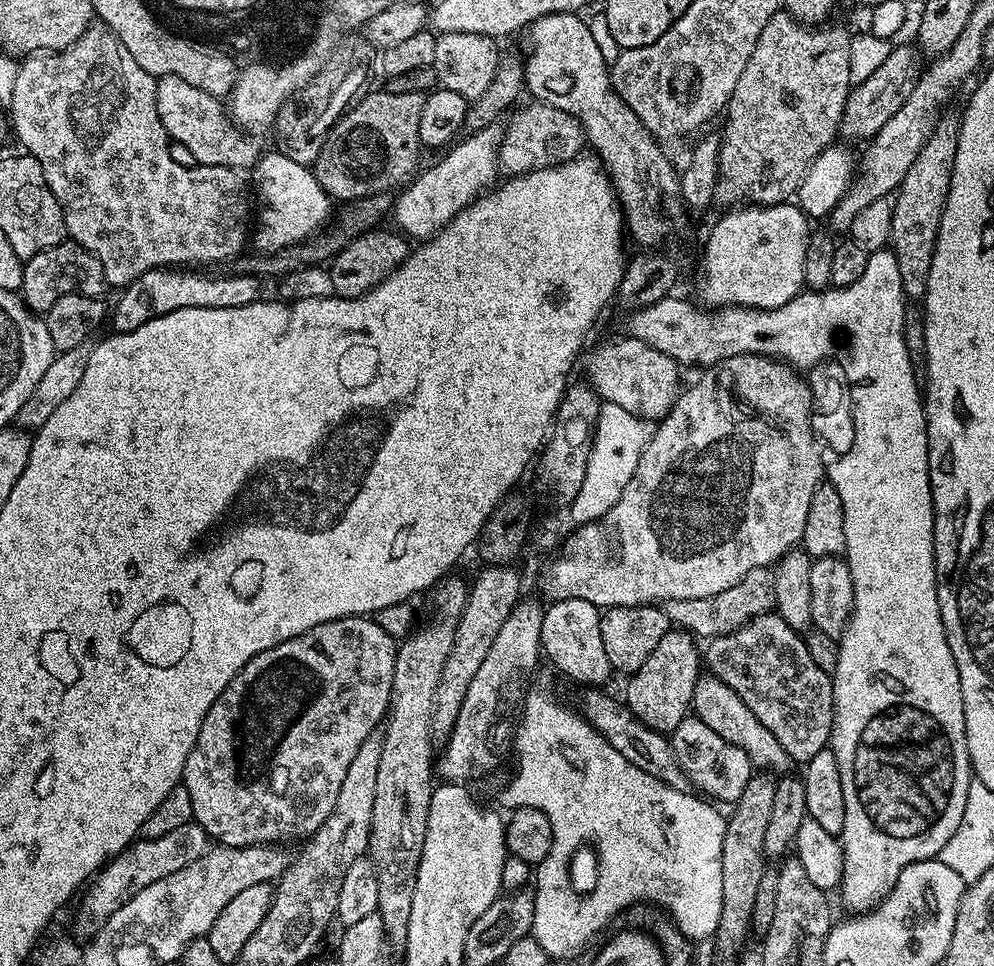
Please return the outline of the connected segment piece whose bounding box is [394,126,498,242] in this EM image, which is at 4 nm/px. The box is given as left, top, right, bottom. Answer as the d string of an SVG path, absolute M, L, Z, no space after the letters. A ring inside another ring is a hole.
M492 126L486 127L480 132L465 135L459 142L453 143L441 155L445 156L437 164L430 165L428 169L425 167L399 193L401 196L395 197L394 217L396 216L397 224L395 227L405 237L413 241L416 239L416 242L431 240L462 209L471 206L497 183L498 132L496 136L494 129L495 127Z

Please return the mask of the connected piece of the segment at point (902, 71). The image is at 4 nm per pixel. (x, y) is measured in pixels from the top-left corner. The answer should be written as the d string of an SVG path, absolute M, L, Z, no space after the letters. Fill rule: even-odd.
M897 43L893 46L890 54L886 54L886 62L882 62L882 66L878 66L878 70L870 74L870 78L859 81L848 93L848 101L840 123L841 137L861 142L871 140L878 134L878 130L882 130L882 126L886 126L888 119L904 105L906 98L910 98L910 90L914 90L922 71L922 56L911 43L909 44Z

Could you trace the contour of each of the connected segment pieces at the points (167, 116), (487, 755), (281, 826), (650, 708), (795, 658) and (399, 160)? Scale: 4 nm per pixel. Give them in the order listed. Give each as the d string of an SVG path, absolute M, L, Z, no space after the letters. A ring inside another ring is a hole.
M162 76L156 82L156 101L158 118L162 118L162 126L166 126L169 137L187 146L197 164L248 170L260 159L262 148L256 145L257 137L240 131L232 123L225 105L217 97L206 94L206 90L190 86L183 78Z
M521 602L512 611L510 618L502 622L502 630L498 630L494 646L490 646L478 674L474 674L474 682L470 682L466 702L462 702L462 710L458 712L458 722L454 722L454 730L443 745L444 757L438 760L441 781L468 782L471 776L495 766L496 747L507 740L509 743L514 732L514 721L530 688L528 679L536 663L542 660L540 627L543 617L544 608L541 605Z
M347 616L330 622L322 622L301 636L290 638L262 654L258 654L238 675L222 690L222 694L210 706L206 718L202 718L202 730L198 730L198 742L186 758L182 783L190 790L192 819L206 830L206 834L217 845L226 848L245 848L255 844L271 844L279 841L279 836L301 836L307 838L330 818L334 802L338 802L338 790L342 790L342 778L346 778L354 754L366 742L366 738L381 727L392 703L392 683L394 682L394 662L398 644L393 636L378 626L372 618L366 616Z
M669 630L666 638L654 646L654 654L650 654L650 658L646 658L646 662L642 662L642 666L638 666L638 670L627 677L623 703L647 728L672 734L679 724L685 723L695 684L702 675L702 652L696 649L695 643L697 641L683 630Z
M765 614L756 616L752 619L750 624L743 624L738 630L734 630L725 636L717 636L711 641L712 644L706 648L706 668L711 675L716 676L726 686L730 686L734 690L746 706L754 712L754 717L762 722L766 729L770 730L771 734L777 738L778 742L782 744L783 750L789 756L792 762L806 762L810 758L814 758L814 754L818 754L818 750L829 747L832 738L832 677L827 672L823 672L818 666L814 666L814 658L810 658L810 650L806 650L804 645L804 636L801 633L795 632L790 626L786 626L786 622L782 622L782 618L775 614Z
M423 91L372 92L369 96L361 95L353 103L328 132L326 142L314 165L318 182L329 198L336 202L351 202L367 196L377 196L380 192L392 192L407 185L417 175L421 167L420 152L422 153L422 145L418 138L418 121L422 119L424 97Z

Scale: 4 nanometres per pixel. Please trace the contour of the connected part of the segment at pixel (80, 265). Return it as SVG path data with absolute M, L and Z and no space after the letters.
M65 242L58 246L50 246L50 250L42 250L42 254L34 254L34 258L24 261L24 277L22 278L22 299L33 312L43 314L66 294L82 294L83 296L103 297L109 291L106 274L102 274L102 262L94 258L75 242Z

